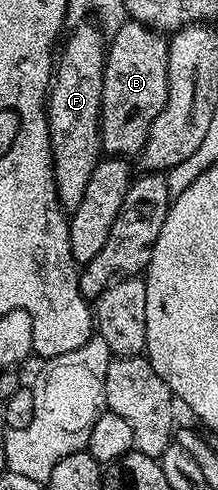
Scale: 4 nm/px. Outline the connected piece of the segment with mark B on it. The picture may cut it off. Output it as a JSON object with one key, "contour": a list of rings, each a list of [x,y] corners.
{"contour":[[[128,20],[114,30],[109,46],[105,51],[105,64],[103,66],[103,94],[101,95],[101,146],[104,154],[124,159],[138,158],[142,153],[149,127],[153,127],[153,119],[161,115],[165,107],[165,99],[169,91],[169,55],[167,47],[168,38],[164,34],[156,33],[148,25],[141,25],[137,21]]]}

